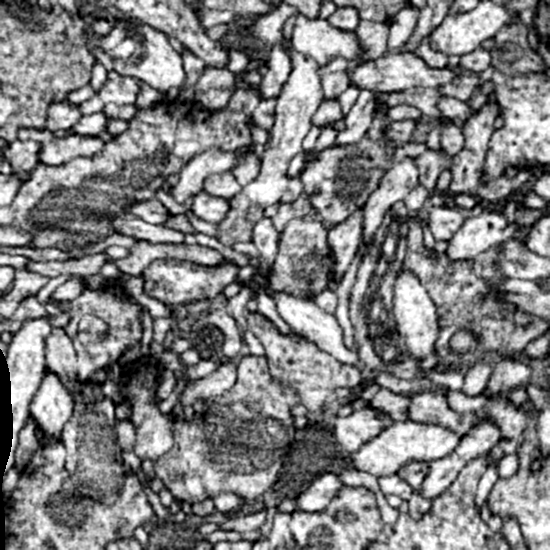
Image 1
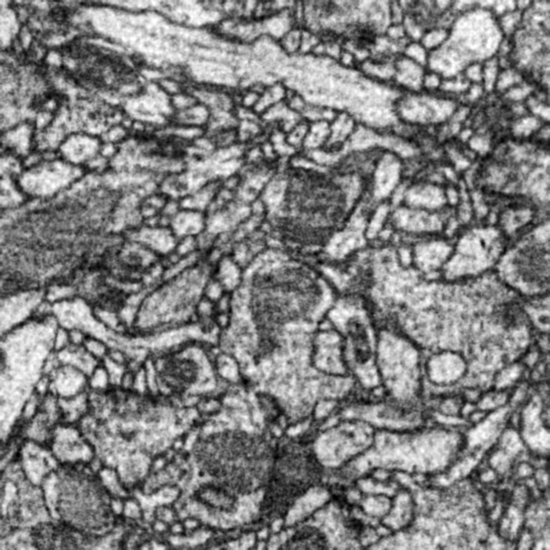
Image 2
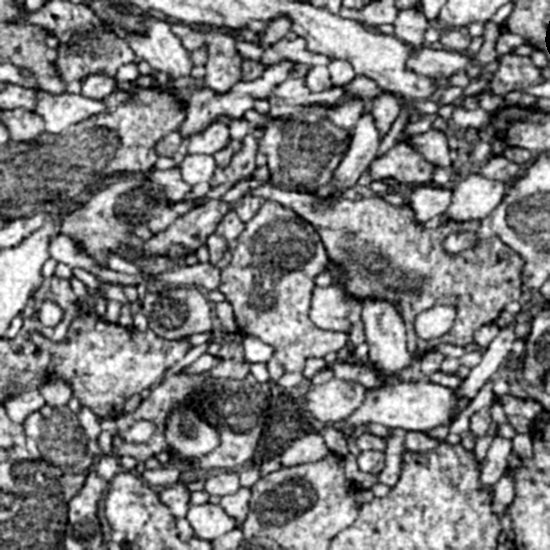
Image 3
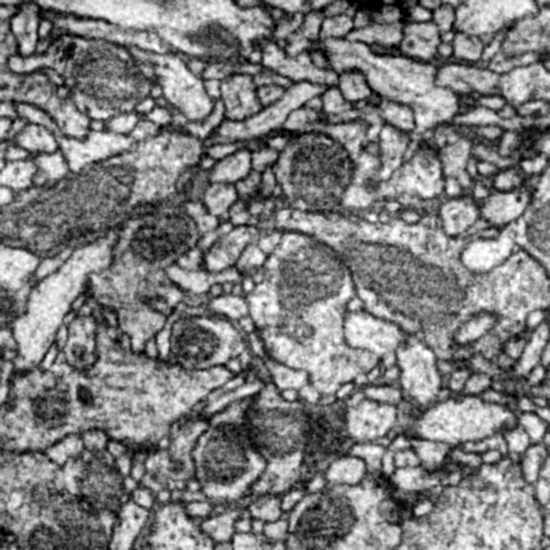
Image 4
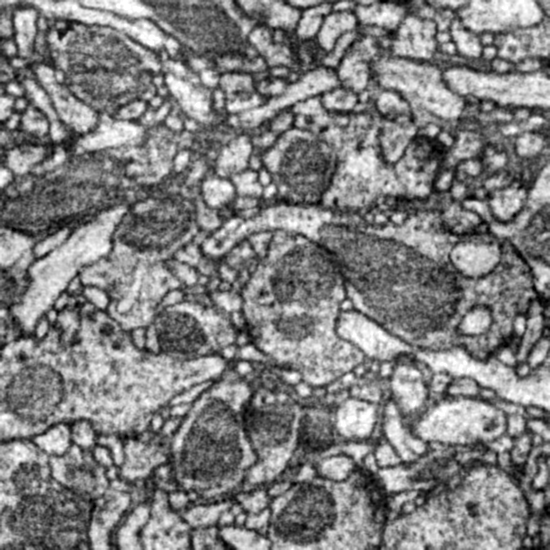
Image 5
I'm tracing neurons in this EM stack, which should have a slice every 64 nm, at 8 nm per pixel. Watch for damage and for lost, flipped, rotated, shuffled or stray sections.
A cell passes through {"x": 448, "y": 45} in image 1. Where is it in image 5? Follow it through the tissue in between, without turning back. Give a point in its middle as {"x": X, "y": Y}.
{"x": 501, "y": 7}

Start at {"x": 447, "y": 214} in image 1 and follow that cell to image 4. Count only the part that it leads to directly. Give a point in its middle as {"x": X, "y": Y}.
{"x": 459, "y": 215}

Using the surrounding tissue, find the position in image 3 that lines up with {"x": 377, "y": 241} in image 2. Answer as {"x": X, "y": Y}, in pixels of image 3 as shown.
{"x": 370, "y": 190}

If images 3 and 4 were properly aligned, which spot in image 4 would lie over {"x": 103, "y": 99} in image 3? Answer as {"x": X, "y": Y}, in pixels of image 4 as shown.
{"x": 118, "y": 136}

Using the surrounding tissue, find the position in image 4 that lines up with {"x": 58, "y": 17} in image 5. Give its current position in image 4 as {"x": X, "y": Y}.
{"x": 58, "y": 30}

